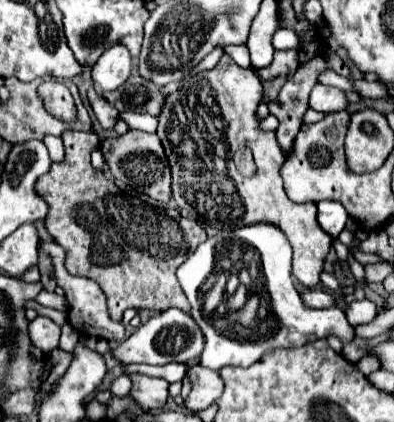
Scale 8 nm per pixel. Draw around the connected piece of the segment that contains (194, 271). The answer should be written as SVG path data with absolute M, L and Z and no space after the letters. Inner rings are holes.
M257 222L237 230L217 232L179 266L177 278L191 302L193 320L197 320L205 332L205 352L199 358L205 368L249 367L269 350L305 346L331 334L339 336L343 344L349 344L355 338L343 310L335 306L313 310L301 304L301 296L291 280L291 244L275 224ZM243 268L247 268L251 276L247 290L253 302L249 304L257 304L257 312L231 312L225 304L227 278L235 272L239 274ZM261 302L265 302L263 310Z

